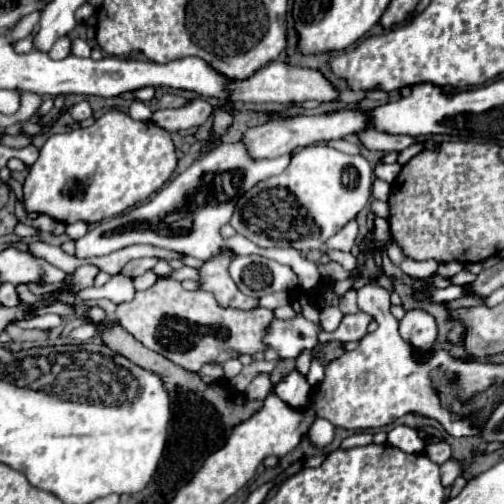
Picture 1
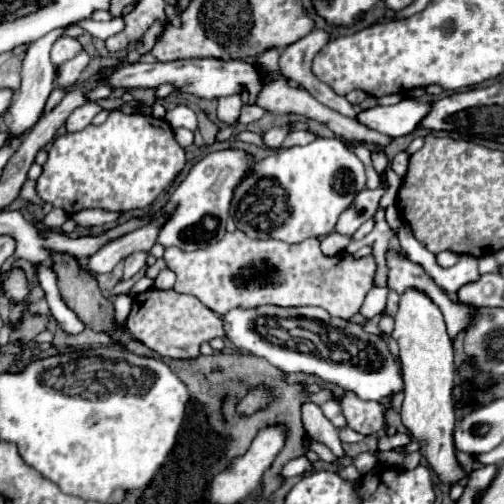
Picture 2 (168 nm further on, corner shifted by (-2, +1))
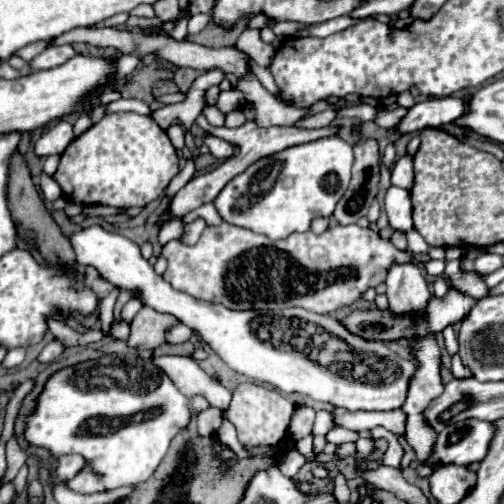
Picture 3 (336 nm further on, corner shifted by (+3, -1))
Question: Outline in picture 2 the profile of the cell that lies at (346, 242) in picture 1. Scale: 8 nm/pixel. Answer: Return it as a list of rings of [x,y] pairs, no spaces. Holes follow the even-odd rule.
[[[363,189],[357,199],[341,213],[341,219],[337,221],[335,231],[341,235],[353,235],[367,219],[371,219],[379,207],[379,199],[383,197],[383,189]]]

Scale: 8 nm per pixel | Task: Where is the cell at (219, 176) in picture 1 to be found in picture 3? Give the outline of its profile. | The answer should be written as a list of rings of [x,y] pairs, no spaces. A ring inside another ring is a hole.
[[[196,219],[192,223],[184,223],[182,237],[178,241],[182,241],[184,245],[196,245],[204,229],[206,229],[206,221],[204,219]]]

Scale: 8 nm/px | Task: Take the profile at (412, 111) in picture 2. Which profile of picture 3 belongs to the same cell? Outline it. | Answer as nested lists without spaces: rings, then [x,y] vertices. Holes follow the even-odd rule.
[[[456,97],[418,101],[414,107],[408,109],[408,113],[398,121],[398,125],[394,125],[394,131],[398,131],[400,135],[410,135],[426,127],[440,127],[452,123],[466,111],[468,111],[466,101]]]

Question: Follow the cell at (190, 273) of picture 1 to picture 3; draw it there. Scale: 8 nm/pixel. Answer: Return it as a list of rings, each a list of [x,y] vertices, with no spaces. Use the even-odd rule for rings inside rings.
[[[54,337],[44,349],[42,349],[42,353],[38,355],[38,359],[42,361],[42,363],[48,363],[48,361],[52,361],[52,359],[56,359],[60,353],[64,351],[64,345],[62,345],[62,341],[58,339],[58,337]]]

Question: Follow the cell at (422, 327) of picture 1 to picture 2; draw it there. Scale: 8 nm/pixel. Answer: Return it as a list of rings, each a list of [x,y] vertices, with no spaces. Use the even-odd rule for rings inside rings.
[[[417,289],[401,293],[399,309],[395,313],[395,329],[391,333],[399,343],[399,357],[403,363],[405,399],[401,407],[403,425],[409,429],[413,439],[419,443],[419,453],[427,459],[431,471],[437,473],[439,481],[455,485],[465,477],[465,469],[459,465],[453,447],[453,427],[455,427],[455,365],[453,365],[453,345],[445,331],[445,321],[441,309]]]

